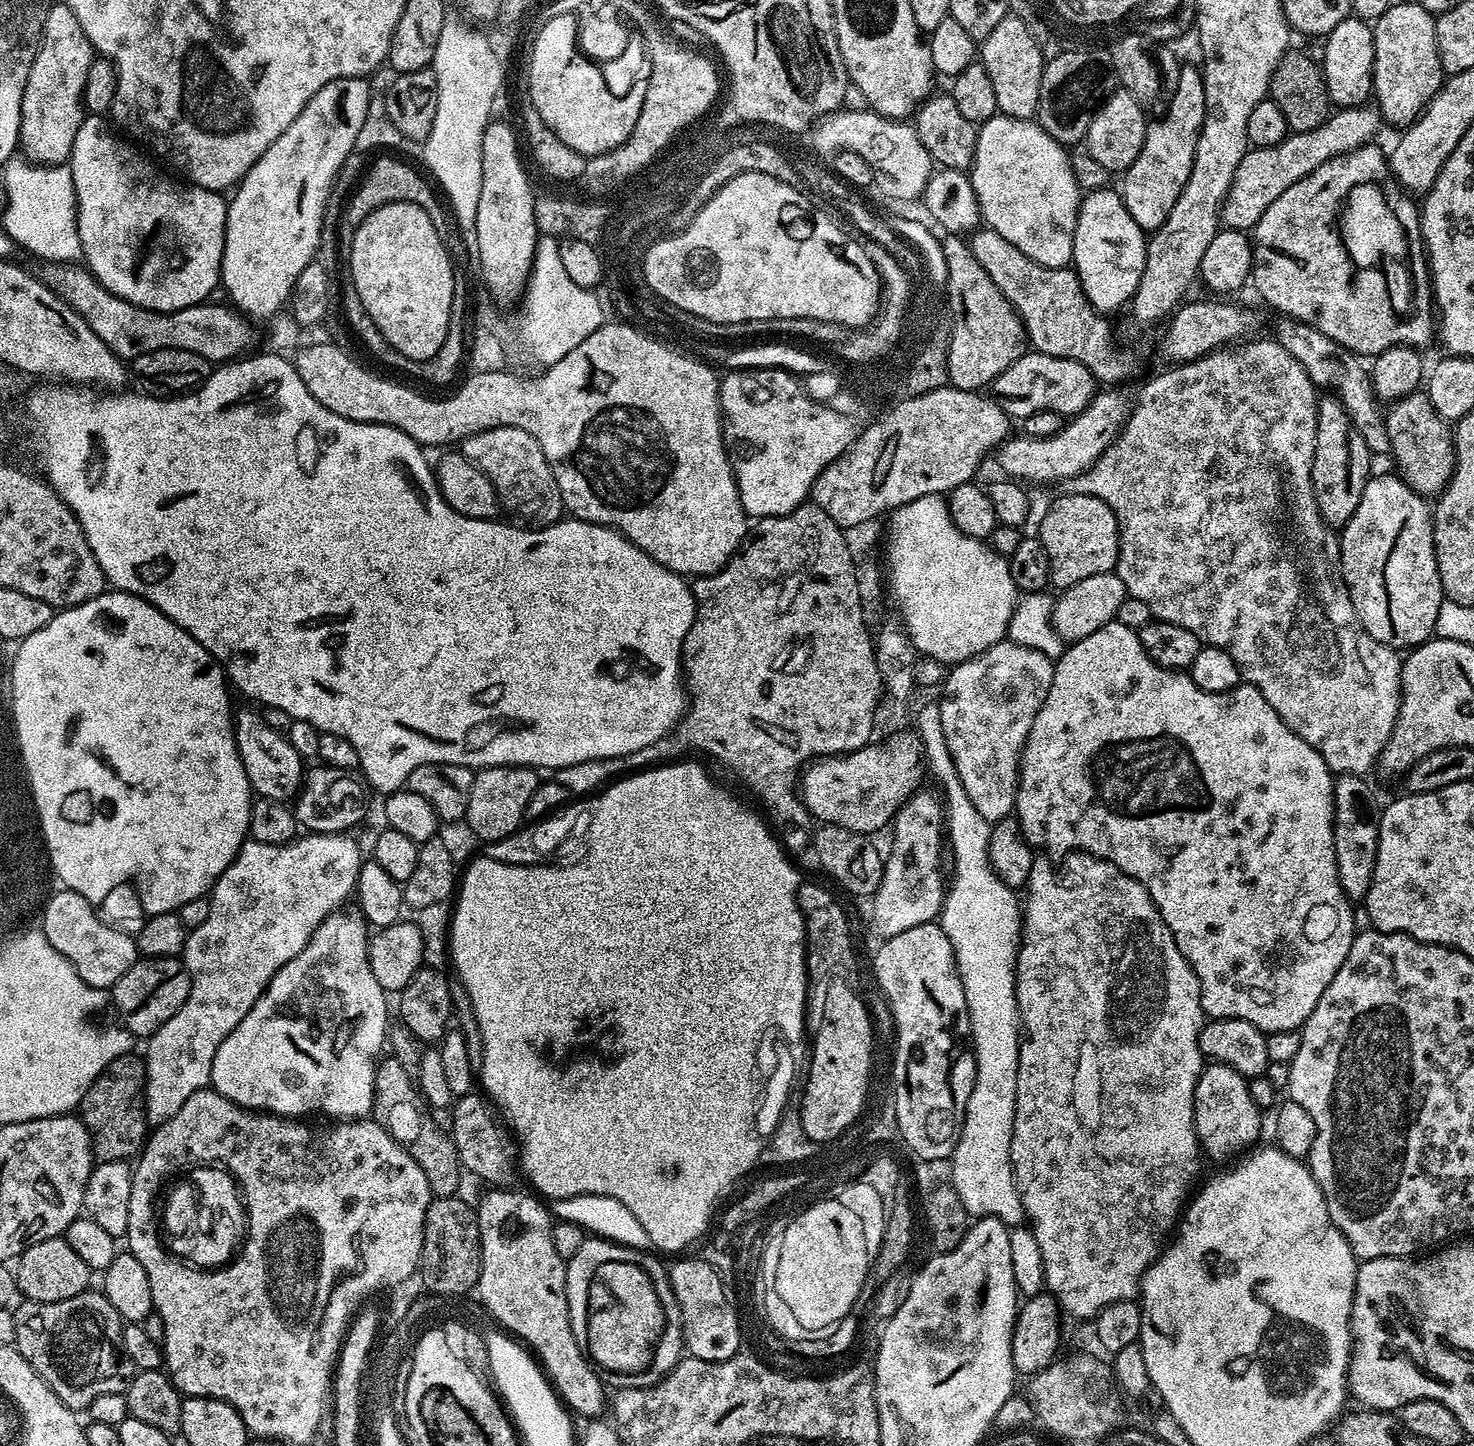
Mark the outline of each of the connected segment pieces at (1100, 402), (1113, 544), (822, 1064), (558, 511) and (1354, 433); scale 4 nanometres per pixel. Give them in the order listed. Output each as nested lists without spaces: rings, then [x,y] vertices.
[[[1120,390],[1097,391],[1086,410],[1071,417],[1064,427],[1051,436],[1016,434],[1017,436],[1005,440],[994,456],[1004,471],[1001,473],[1017,482],[1032,485],[1073,480],[1075,476],[1085,472],[1112,445],[1130,415],[1130,400],[1116,391]]]
[[[1060,494],[1040,520],[1038,535],[1050,558],[1051,583],[1063,590],[1090,578],[1093,574],[1106,574],[1115,569],[1120,549],[1120,521],[1114,510],[1093,496],[1086,494]]]
[[[832,984],[826,990],[826,1002],[822,1006],[822,1015],[820,1017],[820,1029],[818,1030],[818,1034],[811,1041],[810,1049],[811,1049],[811,1060],[809,1062],[809,1078],[805,1082],[804,1095],[806,1096],[806,1103],[802,1107],[800,1107],[800,1116],[801,1116],[801,1124],[804,1127],[806,1134],[810,1139],[814,1141],[825,1141],[832,1142],[835,1136],[843,1137],[845,1132],[848,1129],[851,1129],[854,1124],[856,1117],[856,1108],[860,1108],[860,1104],[862,1102],[862,1098],[864,1097],[864,1087],[870,1084],[870,1077],[872,1074],[871,1070],[871,1062],[872,1062],[872,1052],[873,1052],[873,1038],[872,1038],[872,1022],[869,1016],[868,1006],[865,1001],[862,999],[861,993],[856,993],[857,989],[853,986],[845,986],[845,985],[836,985]]]
[[[482,430],[459,441],[458,450],[470,463],[478,466],[478,470],[488,475],[501,505],[507,511],[509,508],[512,512],[521,512],[532,519],[529,521],[539,522],[544,526],[556,523],[565,515],[564,499],[558,490],[558,482],[554,478],[550,462],[546,462],[542,446],[538,446],[538,442],[526,430]]]
[[[1335,395],[1328,396],[1316,405],[1316,445],[1312,459],[1312,485],[1314,498],[1322,518],[1333,530],[1343,529],[1350,522],[1358,502],[1362,502],[1362,490],[1366,490],[1373,475],[1372,460],[1374,453],[1362,442],[1362,434],[1350,422],[1350,414],[1340,405]]]

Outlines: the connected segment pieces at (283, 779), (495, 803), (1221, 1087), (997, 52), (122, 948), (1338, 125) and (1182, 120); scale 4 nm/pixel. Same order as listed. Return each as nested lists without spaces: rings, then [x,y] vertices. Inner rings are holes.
[[[237,711],[234,727],[238,754],[242,758],[242,766],[246,770],[246,778],[252,784],[253,793],[270,800],[291,801],[304,783],[306,764],[285,733],[275,732],[269,724],[264,723],[264,717],[259,711]]]
[[[507,764],[497,768],[481,768],[476,772],[474,786],[470,790],[470,802],[466,824],[472,827],[480,842],[501,840],[515,832],[525,823],[526,802],[534,798],[534,790],[542,780],[535,768],[521,768],[518,764]]]
[[[1212,1062],[1200,1073],[1194,1090],[1194,1118],[1196,1136],[1207,1159],[1231,1161],[1247,1153],[1260,1136],[1260,1116],[1262,1109],[1251,1098],[1248,1080],[1238,1070]]]
[[[1013,14],[1004,16],[979,45],[978,60],[986,66],[986,74],[990,74],[990,83],[994,85],[994,95],[998,98],[999,115],[1019,120],[1033,119],[1038,110],[1046,61],[1022,18]]]
[[[67,890],[53,891],[43,908],[43,930],[50,946],[54,946],[54,950],[58,950],[58,954],[62,954],[62,958],[66,958],[70,966],[78,970],[78,978],[82,978],[82,982],[95,988],[111,990],[118,978],[122,978],[122,974],[126,974],[126,970],[136,964],[138,953],[135,935],[114,930],[114,926],[106,926],[93,901],[82,894]]]
[[[1375,107],[1342,108],[1333,111],[1328,119],[1314,130],[1292,132],[1274,146],[1249,147],[1242,162],[1238,162],[1238,170],[1234,170],[1230,190],[1220,210],[1223,227],[1255,229],[1262,214],[1266,214],[1266,206],[1270,206],[1270,202],[1282,198],[1282,194],[1286,194],[1286,190],[1290,190],[1294,182],[1318,170],[1322,162],[1330,162],[1330,158],[1352,152],[1364,144],[1373,143],[1377,139],[1376,131],[1379,130],[1380,124],[1382,125],[1382,117]]]
[[[1184,68],[1176,76],[1176,89],[1168,100],[1168,109],[1165,110],[1164,116],[1158,117],[1153,124],[1151,121],[1145,127],[1142,150],[1138,150],[1138,158],[1134,158],[1134,162],[1122,174],[1124,185],[1119,185],[1118,188],[1120,195],[1124,197],[1126,210],[1130,210],[1130,218],[1138,222],[1138,226],[1145,234],[1156,232],[1164,225],[1166,218],[1170,218],[1170,210],[1174,210],[1174,202],[1178,202],[1178,194],[1182,194],[1190,178],[1190,170],[1194,166],[1194,154],[1200,137],[1200,127],[1205,114],[1206,90],[1201,69]]]

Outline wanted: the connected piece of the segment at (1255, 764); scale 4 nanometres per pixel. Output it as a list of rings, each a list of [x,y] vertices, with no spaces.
[[[1113,622],[1102,626],[1102,630],[1094,630],[1094,634],[1090,634],[1086,638],[1071,641],[1063,649],[1059,659],[1055,661],[1054,678],[1050,682],[1050,690],[1046,694],[1046,702],[1042,702],[1042,706],[1034,718],[1034,726],[1030,726],[1030,734],[1024,743],[1024,753],[1020,755],[1020,789],[1016,795],[1014,816],[1015,819],[1020,821],[1020,828],[1024,831],[1024,837],[1028,839],[1033,849],[1040,850],[1040,848],[1045,848],[1048,852],[1060,852],[1059,854],[1089,852],[1092,856],[1109,860],[1114,866],[1118,866],[1118,870],[1122,870],[1130,878],[1134,878],[1145,888],[1150,894],[1154,906],[1162,914],[1166,926],[1172,932],[1172,937],[1178,946],[1178,950],[1186,958],[1186,962],[1194,970],[1194,974],[1198,978],[1200,983],[1200,1005],[1205,1017],[1214,1020],[1242,1018],[1246,1022],[1258,1026],[1266,1034],[1294,1032],[1303,1029],[1304,1023],[1310,1018],[1310,1014],[1314,1014],[1314,1006],[1318,1006],[1318,998],[1322,998],[1326,986],[1330,986],[1334,974],[1338,974],[1342,962],[1346,962],[1346,954],[1350,954],[1350,946],[1354,935],[1354,927],[1352,928],[1353,905],[1348,897],[1340,891],[1338,870],[1336,869],[1336,859],[1334,858],[1334,834],[1332,833],[1333,779],[1334,773],[1328,769],[1326,762],[1318,754],[1318,750],[1314,750],[1314,746],[1302,742],[1302,738],[1298,738],[1298,734],[1294,734],[1294,730],[1290,730],[1290,726],[1286,726],[1286,722],[1282,722],[1282,718],[1278,718],[1278,710],[1274,710],[1274,706],[1270,706],[1270,702],[1266,702],[1266,698],[1262,698],[1262,694],[1255,686],[1242,682],[1237,688],[1231,688],[1225,692],[1202,690],[1202,686],[1194,686],[1192,677],[1187,671],[1158,666],[1150,658],[1150,654],[1146,654],[1137,629]]]

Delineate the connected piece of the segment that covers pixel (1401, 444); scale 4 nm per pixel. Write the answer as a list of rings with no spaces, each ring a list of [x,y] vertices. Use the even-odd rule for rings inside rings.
[[[1417,390],[1409,396],[1395,401],[1387,409],[1386,423],[1390,442],[1391,457],[1396,458],[1399,475],[1405,484],[1425,498],[1439,497],[1448,487],[1450,478],[1456,469],[1456,446],[1454,432],[1449,421],[1443,420],[1434,410],[1427,391]]]

